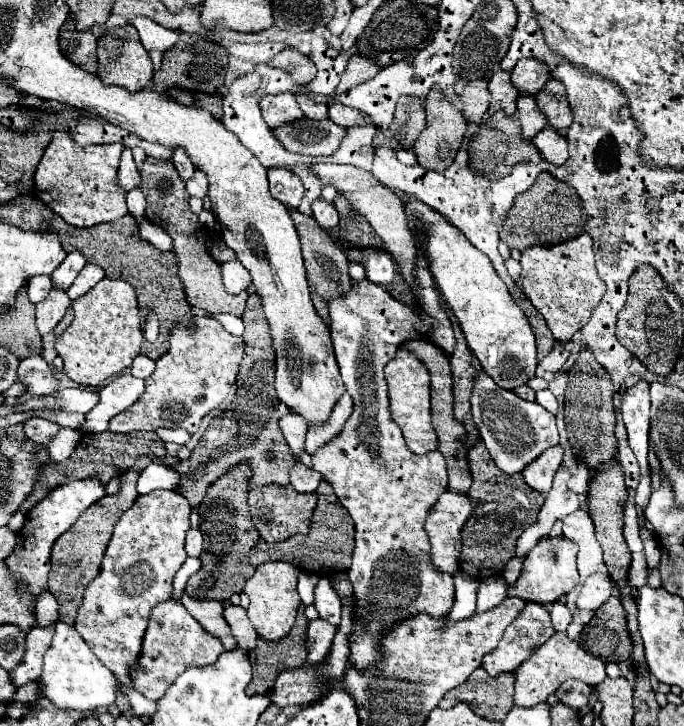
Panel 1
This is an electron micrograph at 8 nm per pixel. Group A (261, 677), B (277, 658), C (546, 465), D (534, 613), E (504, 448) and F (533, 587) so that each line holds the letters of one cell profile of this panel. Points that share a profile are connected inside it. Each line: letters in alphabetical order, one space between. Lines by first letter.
A B
C
D
E
F

